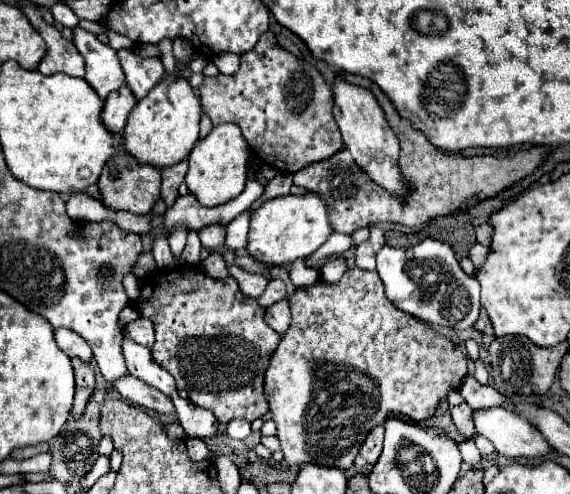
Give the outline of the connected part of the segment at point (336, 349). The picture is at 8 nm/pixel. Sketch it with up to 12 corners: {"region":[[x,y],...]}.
{"region":[[346,271],[289,299],[264,375],[290,467],[428,419],[466,355]]}

